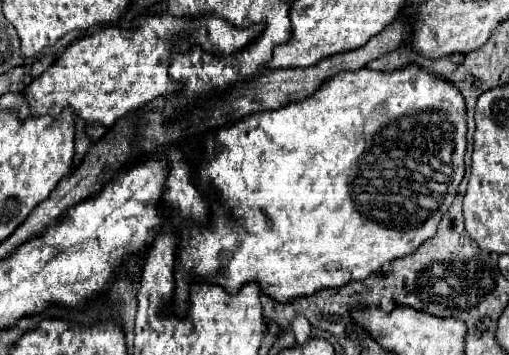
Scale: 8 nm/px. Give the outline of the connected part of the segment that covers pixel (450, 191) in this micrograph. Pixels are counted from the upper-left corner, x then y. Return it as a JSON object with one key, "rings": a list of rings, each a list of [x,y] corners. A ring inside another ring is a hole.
{"rings":[[[407,64],[405,68],[393,72],[375,72],[365,68],[351,74],[337,74],[337,78],[325,82],[313,96],[301,102],[289,102],[277,110],[245,116],[231,128],[223,128],[215,134],[209,134],[201,142],[203,154],[199,156],[197,162],[197,182],[203,190],[215,192],[213,224],[209,228],[189,226],[187,228],[189,232],[183,234],[177,256],[177,292],[175,292],[177,314],[185,312],[191,282],[209,280],[221,284],[227,292],[237,292],[243,284],[255,280],[261,284],[263,292],[267,292],[271,298],[279,302],[291,302],[299,296],[309,296],[321,288],[339,288],[349,284],[351,280],[363,282],[369,274],[383,270],[387,262],[413,254],[419,244],[423,244],[435,234],[441,218],[451,208],[457,196],[457,188],[463,180],[465,174],[463,158],[467,150],[467,108],[463,94],[457,90],[453,82],[417,64]]]}

